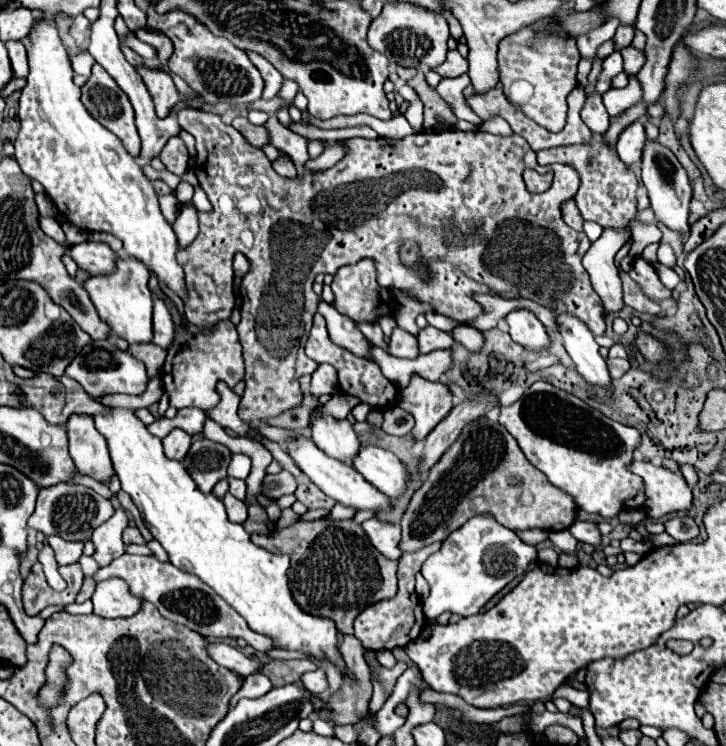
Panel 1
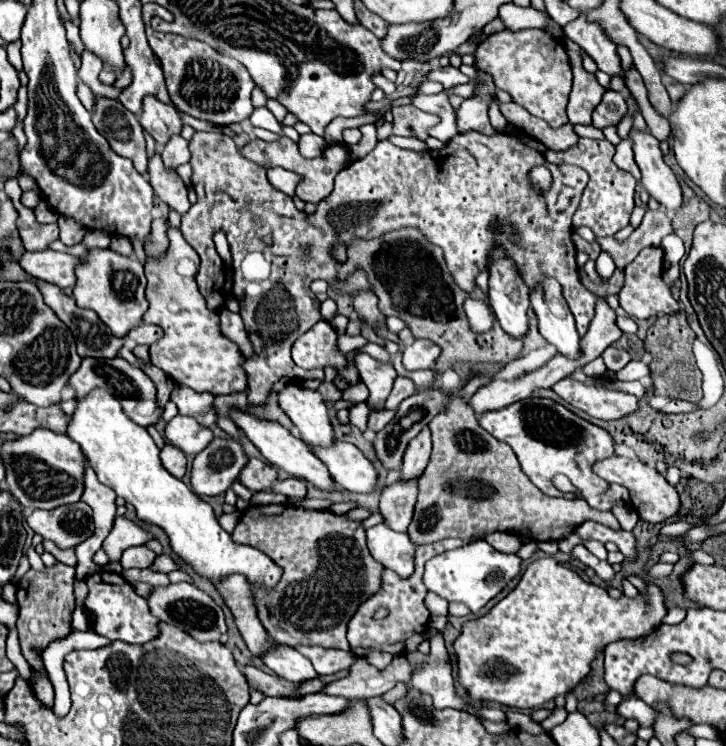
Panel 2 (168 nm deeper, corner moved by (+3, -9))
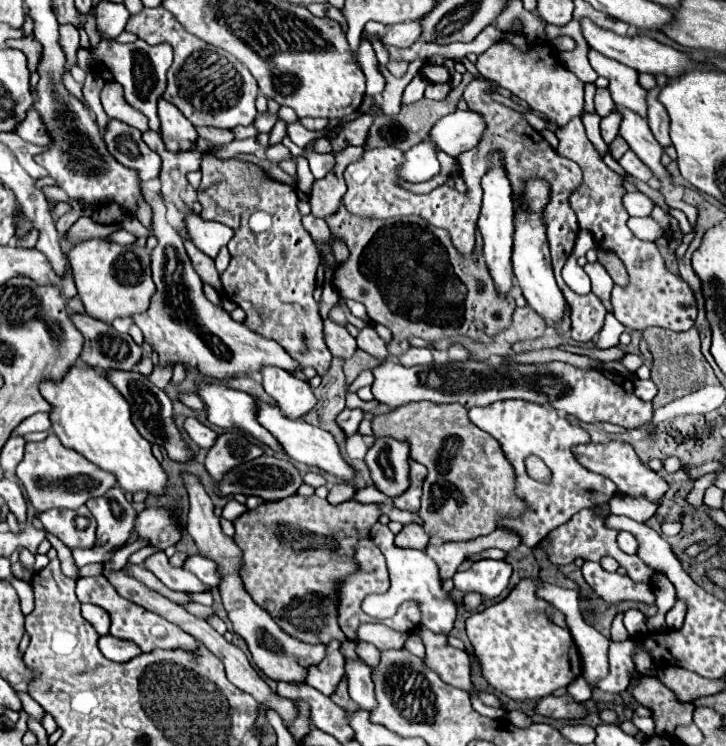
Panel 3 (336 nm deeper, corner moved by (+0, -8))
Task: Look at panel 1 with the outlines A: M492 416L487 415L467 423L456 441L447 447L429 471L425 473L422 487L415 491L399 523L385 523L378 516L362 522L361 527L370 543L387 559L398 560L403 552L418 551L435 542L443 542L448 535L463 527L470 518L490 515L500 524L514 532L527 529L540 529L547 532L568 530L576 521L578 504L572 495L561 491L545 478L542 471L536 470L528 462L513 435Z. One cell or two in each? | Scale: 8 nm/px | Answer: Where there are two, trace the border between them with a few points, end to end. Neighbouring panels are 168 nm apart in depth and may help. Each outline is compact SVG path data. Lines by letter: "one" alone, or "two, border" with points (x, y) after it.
A: two, border (399, 522), (400, 539), (398, 545), (402, 552)

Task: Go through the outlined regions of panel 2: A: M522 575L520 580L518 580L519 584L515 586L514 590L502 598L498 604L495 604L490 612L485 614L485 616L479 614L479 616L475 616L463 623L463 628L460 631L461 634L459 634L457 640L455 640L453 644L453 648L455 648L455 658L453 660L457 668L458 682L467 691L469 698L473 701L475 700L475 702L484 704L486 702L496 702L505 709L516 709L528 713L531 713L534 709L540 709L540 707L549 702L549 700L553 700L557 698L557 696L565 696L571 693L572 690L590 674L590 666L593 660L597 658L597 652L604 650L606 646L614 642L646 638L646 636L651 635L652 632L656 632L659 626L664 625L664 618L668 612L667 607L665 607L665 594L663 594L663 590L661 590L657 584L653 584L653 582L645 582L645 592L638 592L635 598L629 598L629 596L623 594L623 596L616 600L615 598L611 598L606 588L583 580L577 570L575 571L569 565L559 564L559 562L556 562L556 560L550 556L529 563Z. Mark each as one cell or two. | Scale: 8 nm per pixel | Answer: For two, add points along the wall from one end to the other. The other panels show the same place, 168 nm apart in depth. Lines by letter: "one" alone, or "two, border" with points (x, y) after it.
A: one

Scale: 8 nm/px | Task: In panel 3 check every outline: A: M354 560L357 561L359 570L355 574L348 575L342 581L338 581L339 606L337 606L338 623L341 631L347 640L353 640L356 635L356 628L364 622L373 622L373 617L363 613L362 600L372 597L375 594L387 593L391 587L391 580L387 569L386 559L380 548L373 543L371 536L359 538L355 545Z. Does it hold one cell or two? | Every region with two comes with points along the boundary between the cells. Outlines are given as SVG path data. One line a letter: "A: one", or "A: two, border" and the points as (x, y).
A: one

